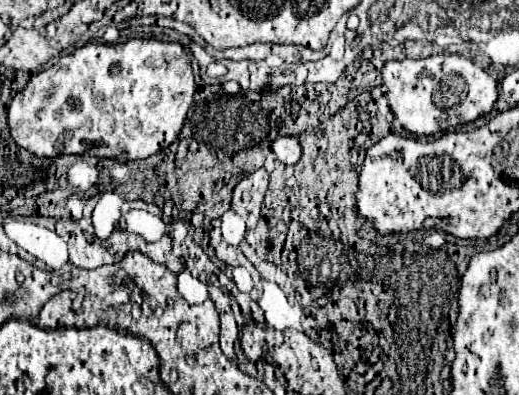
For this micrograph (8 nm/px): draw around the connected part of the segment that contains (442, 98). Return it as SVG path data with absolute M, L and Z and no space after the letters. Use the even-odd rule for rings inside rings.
M431 55L427 59L389 61L381 69L389 107L405 131L433 135L487 115L497 101L497 81L463 55Z

